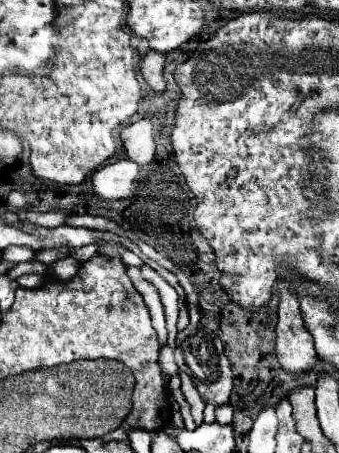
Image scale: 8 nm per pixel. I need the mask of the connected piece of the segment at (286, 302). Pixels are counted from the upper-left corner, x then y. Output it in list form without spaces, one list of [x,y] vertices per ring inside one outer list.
[[[288,281],[278,283],[278,323],[276,323],[276,355],[280,365],[290,373],[312,369],[318,361],[312,335],[306,331],[298,299],[288,287]]]

